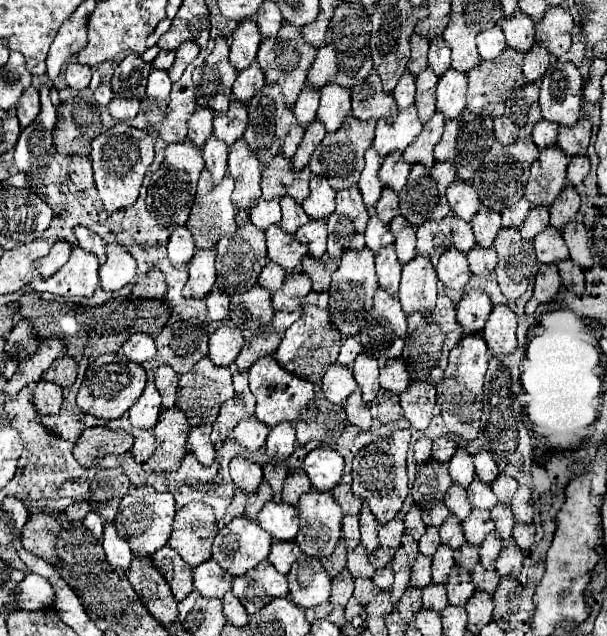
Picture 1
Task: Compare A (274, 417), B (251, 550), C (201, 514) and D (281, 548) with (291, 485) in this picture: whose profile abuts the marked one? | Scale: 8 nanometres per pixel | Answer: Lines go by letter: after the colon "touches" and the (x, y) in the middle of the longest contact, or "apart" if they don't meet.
A: apart
B: apart
C: apart
D: apart

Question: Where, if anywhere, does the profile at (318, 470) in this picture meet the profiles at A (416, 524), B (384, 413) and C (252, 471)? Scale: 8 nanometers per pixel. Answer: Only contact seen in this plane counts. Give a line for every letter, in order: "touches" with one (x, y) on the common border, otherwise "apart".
A: apart
B: apart
C: apart

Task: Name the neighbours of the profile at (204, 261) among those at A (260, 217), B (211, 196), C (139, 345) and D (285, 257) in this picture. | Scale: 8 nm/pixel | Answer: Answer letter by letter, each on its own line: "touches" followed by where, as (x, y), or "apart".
A: apart
B: touches (205, 248)
C: apart
D: apart

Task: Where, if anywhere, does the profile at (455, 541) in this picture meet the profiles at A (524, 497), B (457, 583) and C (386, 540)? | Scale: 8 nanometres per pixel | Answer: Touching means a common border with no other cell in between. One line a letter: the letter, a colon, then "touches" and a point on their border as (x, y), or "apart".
A: apart
B: apart
C: apart

